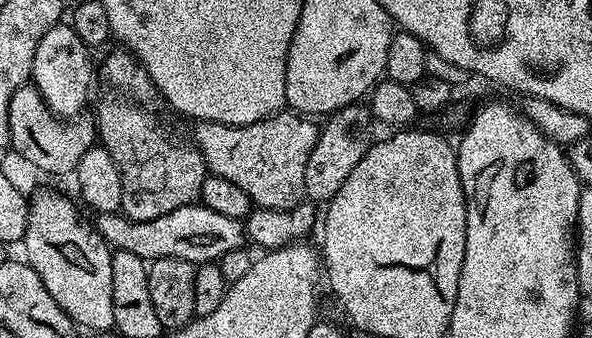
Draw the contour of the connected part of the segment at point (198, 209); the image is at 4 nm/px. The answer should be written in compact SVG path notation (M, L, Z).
M202 203L177 207L169 211L169 215L161 215L152 221L131 221L122 212L100 213L97 228L112 250L124 249L146 262L185 259L198 267L218 262L227 252L248 244L243 221L229 219L229 215L217 215L217 211L209 211Z

